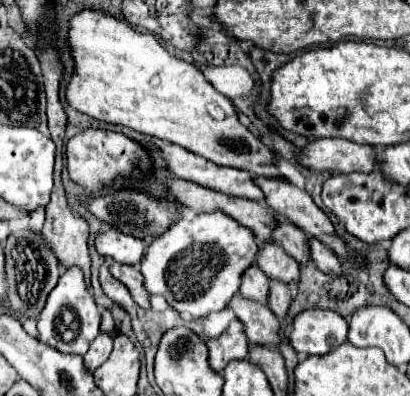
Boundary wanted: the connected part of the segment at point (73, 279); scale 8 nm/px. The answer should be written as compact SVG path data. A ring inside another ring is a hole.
M71 269L59 277L57 287L49 293L43 311L39 313L39 339L41 343L61 351L61 353L77 353L85 355L89 343L99 335L101 313L93 301L93 295L85 289L83 273L79 269Z

